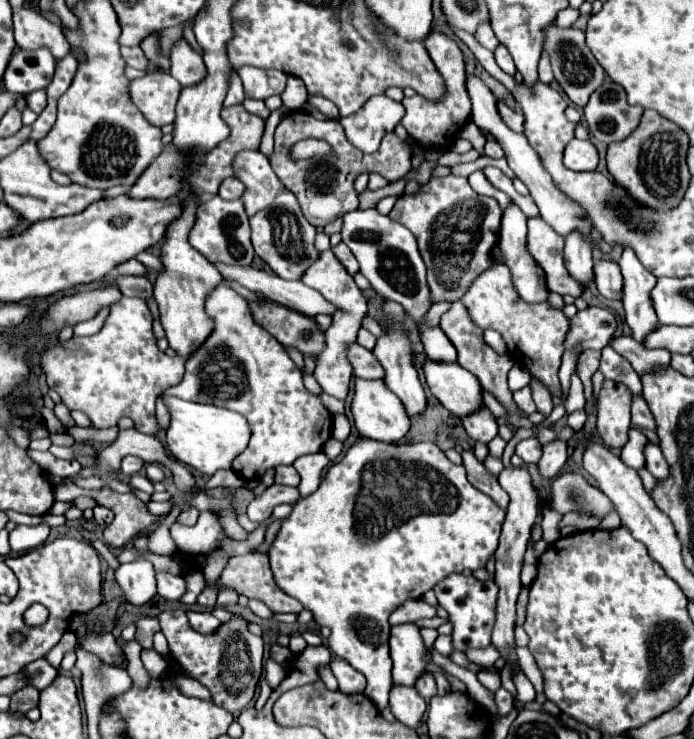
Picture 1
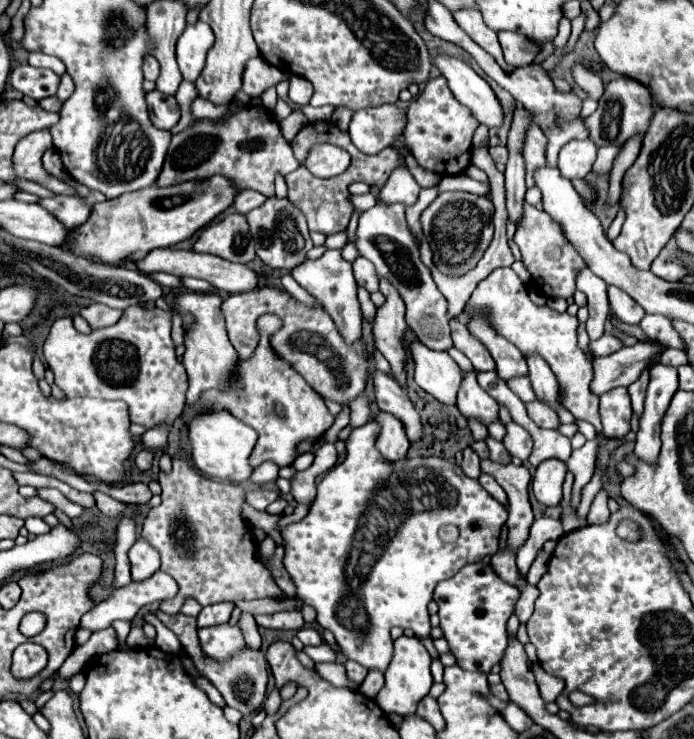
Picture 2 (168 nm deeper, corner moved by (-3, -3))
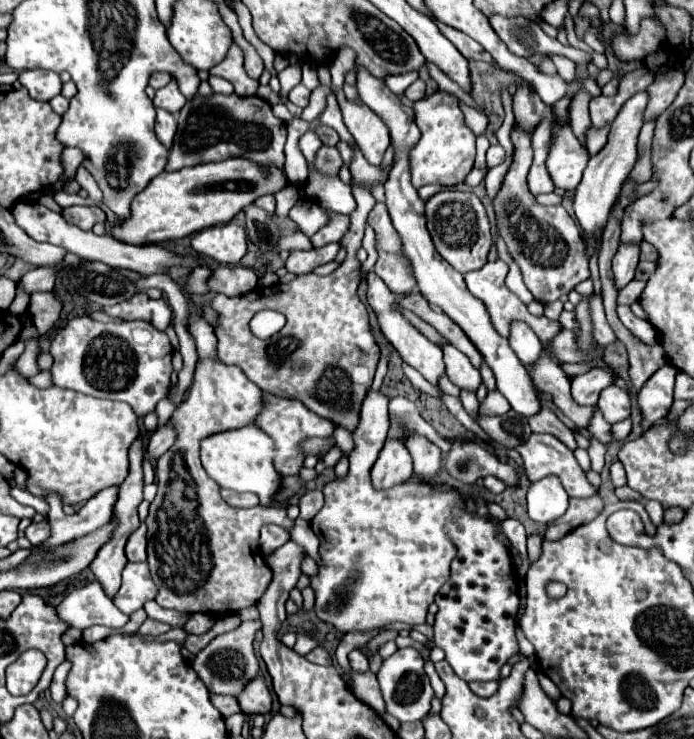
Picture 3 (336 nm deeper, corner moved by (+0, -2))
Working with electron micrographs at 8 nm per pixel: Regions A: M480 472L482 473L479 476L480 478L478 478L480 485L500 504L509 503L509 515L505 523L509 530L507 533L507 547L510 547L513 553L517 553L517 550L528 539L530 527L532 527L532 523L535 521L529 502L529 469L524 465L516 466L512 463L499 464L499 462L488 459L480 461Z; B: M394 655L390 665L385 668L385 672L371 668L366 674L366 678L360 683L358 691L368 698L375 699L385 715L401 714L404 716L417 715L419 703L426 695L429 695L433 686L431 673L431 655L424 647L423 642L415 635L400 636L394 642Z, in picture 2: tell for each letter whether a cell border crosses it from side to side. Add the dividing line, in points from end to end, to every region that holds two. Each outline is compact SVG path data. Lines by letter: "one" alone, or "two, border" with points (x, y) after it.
A: two, border (482, 473), (489, 473), (495, 479), (506, 494), (507, 502)
B: two, border (383, 672), (385, 680), (375, 698)

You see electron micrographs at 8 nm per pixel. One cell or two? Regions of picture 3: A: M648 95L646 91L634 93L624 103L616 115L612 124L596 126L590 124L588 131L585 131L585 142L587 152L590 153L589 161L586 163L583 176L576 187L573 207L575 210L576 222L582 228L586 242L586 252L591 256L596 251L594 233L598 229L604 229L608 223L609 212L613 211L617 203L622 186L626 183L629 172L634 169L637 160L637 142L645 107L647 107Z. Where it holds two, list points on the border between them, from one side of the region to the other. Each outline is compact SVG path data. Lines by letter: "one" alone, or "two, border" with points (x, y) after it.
A: two, border (610, 124), (606, 142), (595, 154), (590, 156)

